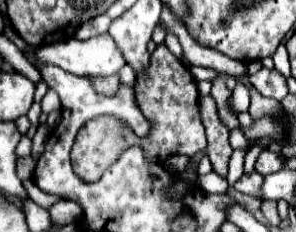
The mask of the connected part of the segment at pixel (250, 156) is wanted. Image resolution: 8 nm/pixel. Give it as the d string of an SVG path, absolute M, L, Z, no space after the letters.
M268 145L255 146L246 154L244 161L244 173L251 173L254 170L254 165L259 154L268 148Z

